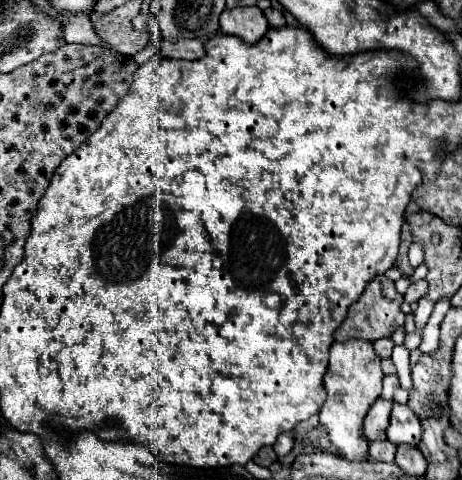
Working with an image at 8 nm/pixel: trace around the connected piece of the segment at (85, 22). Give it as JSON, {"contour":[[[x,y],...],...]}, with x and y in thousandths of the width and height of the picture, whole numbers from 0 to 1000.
{"contour":[[[132,29],[132,46],[136,46],[136,63],[141,63],[141,83],[145,83],[145,88],[227,96],[227,92],[210,79],[193,33],[180,33],[180,29],[171,29],[171,33]]]}

